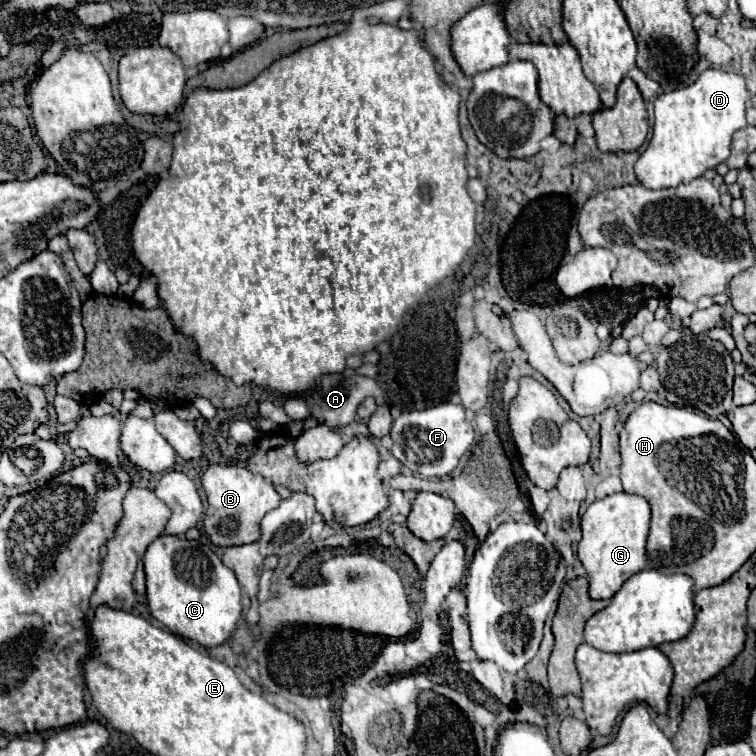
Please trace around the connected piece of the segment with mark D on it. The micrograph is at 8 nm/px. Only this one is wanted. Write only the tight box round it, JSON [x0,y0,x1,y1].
[635,68,749,190]

